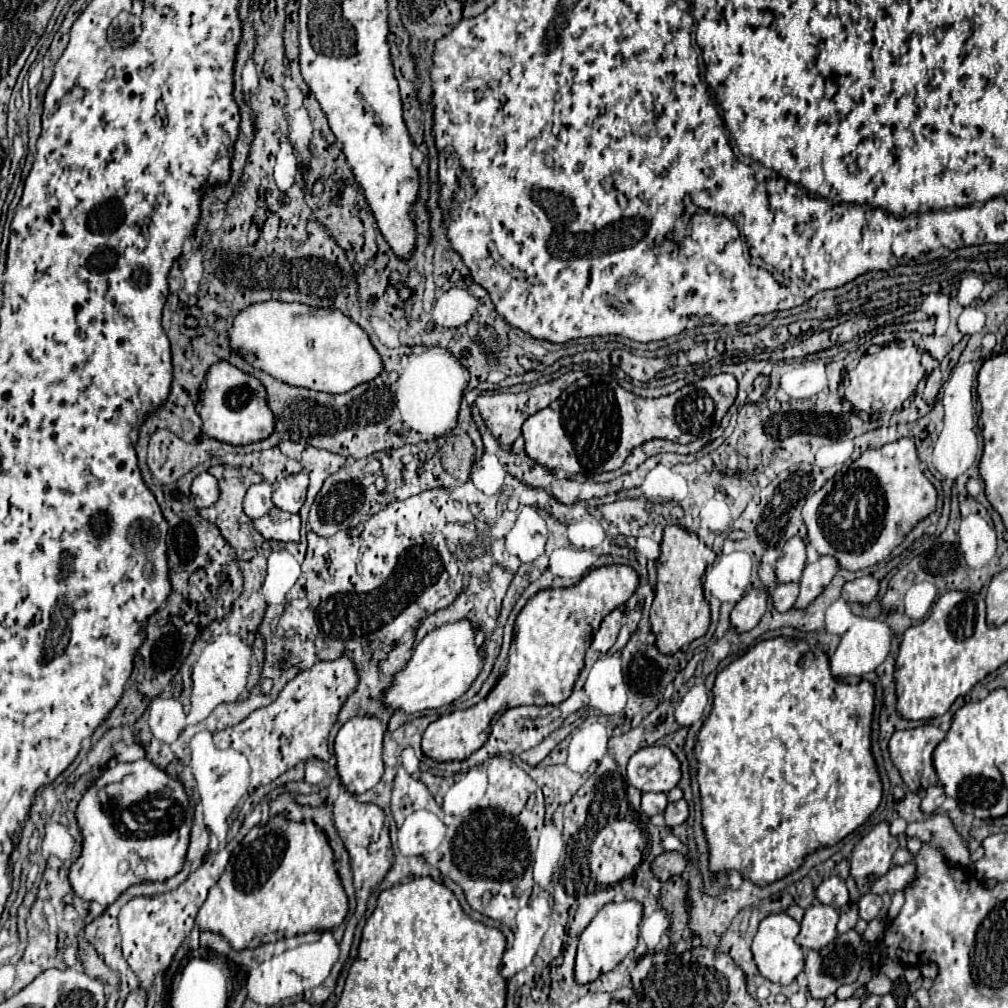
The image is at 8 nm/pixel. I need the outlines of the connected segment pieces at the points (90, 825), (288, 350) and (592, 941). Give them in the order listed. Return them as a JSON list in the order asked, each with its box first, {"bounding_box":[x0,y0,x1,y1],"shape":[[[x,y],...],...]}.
[{"bounding_box":[70,759,194,907],"shape":[[[150,759],[114,763],[82,797],[76,809],[84,837],[82,853],[70,867],[74,893],[104,907],[122,891],[142,881],[166,881],[182,871],[190,845],[194,805],[182,781],[170,777]]]},{"bounding_box":[230,301,382,393],"shape":[[[266,301],[250,305],[248,309],[240,311],[234,317],[230,325],[230,345],[248,363],[270,373],[278,381],[284,381],[294,387],[306,387],[312,391],[346,393],[360,383],[376,379],[378,373],[382,373],[382,357],[370,343],[368,333],[338,309],[322,309],[322,307],[310,307],[302,303],[282,303],[282,301]]]},{"bounding_box":[576,901,642,985],"shape":[[[622,901],[622,903],[608,903],[604,905],[590,925],[582,931],[576,955],[576,981],[580,985],[592,983],[602,973],[612,971],[626,955],[630,955],[638,943],[638,925],[642,919],[642,903],[640,901]]]}]

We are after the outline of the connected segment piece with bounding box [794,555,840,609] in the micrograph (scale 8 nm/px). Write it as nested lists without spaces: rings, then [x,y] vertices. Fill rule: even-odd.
[[[820,557],[816,563],[806,565],[802,579],[800,579],[800,595],[798,601],[794,603],[794,607],[804,609],[810,601],[814,601],[814,597],[818,597],[818,593],[822,593],[822,589],[832,581],[832,577],[838,573],[840,565],[836,557]]]

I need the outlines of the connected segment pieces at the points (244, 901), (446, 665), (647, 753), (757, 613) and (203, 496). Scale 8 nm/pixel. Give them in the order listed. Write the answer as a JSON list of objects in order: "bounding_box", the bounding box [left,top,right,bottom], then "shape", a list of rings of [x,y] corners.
[{"bounding_box":[196,815,348,949],"shape":[[[274,815],[270,821],[260,823],[248,831],[240,847],[230,855],[226,871],[220,881],[210,889],[206,903],[198,911],[196,925],[202,931],[224,935],[234,949],[258,947],[280,937],[292,937],[308,931],[336,929],[348,913],[348,897],[342,889],[338,871],[334,869],[334,849],[326,841],[326,833],[312,821],[290,821],[288,817]]]},{"bounding_box":[384,619,484,713],"shape":[[[462,619],[450,625],[436,627],[418,643],[406,667],[400,673],[396,673],[396,681],[386,691],[384,703],[404,713],[450,705],[454,699],[462,697],[470,689],[470,685],[480,675],[482,665],[484,657],[480,647],[476,645],[476,629],[470,621]]]},{"bounding_box":[628,745,682,793],"shape":[[[650,745],[636,751],[628,761],[628,783],[638,791],[668,793],[682,779],[682,769],[676,753],[662,745]]]},{"bounding_box":[730,587,768,633],"shape":[[[766,587],[752,589],[750,593],[746,593],[746,597],[742,597],[742,601],[738,601],[730,613],[732,627],[738,633],[754,629],[766,611],[766,601],[768,601],[768,589]]]},{"bounding_box":[192,471,220,509],"shape":[[[208,471],[200,473],[192,483],[192,499],[198,509],[212,507],[214,501],[218,501],[218,493],[220,493],[218,479],[214,475],[210,475]]]}]

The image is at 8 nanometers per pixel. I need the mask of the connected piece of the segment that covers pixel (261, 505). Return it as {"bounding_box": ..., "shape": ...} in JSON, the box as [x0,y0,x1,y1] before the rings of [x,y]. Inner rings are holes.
{"bounding_box":[244,483,274,519],"shape":[[[270,483],[252,485],[244,497],[244,513],[250,519],[258,519],[258,517],[266,515],[274,507],[272,491],[274,491],[274,487]]]}

